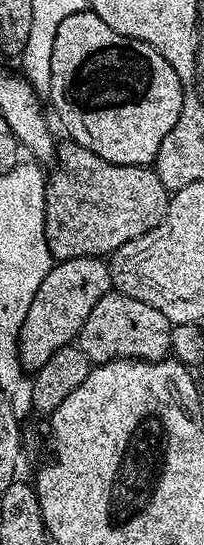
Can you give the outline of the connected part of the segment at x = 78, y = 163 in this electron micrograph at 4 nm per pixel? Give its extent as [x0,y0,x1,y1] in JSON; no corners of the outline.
[44,140,170,262]

